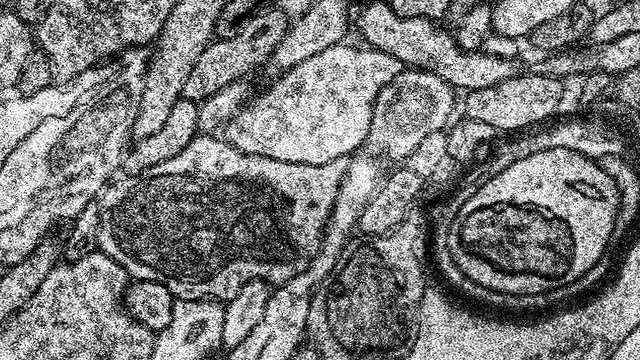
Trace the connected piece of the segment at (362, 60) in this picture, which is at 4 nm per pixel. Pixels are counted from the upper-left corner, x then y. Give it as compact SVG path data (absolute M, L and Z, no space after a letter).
M341 42L330 46L326 50L322 50L322 54L314 54L314 58L306 58L306 62L294 66L286 73L277 75L277 80L274 81L256 101L253 99L251 102L245 103L240 111L228 121L226 125L226 131L228 131L228 133L226 133L226 139L228 143L234 145L235 148L242 150L246 154L258 154L266 158L278 158L280 162L302 162L303 164L313 164L314 166L322 166L323 164L334 162L335 160L344 160L353 154L359 153L361 149L363 149L360 147L365 147L368 138L368 131L372 125L372 111L376 105L378 94L382 88L386 86L386 82L394 82L394 78L402 71L402 65L398 58L394 58L394 54L382 54L382 50L369 48L367 46L355 48L354 45L348 43L349 42Z

